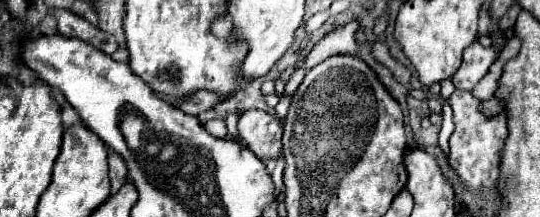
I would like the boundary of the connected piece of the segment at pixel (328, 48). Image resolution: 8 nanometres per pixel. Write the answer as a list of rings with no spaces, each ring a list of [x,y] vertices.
[[[352,21],[329,32],[307,56],[306,70],[310,71],[314,66],[328,58],[328,56],[334,54],[349,53],[355,55],[359,49],[354,39],[354,33],[357,28],[358,23]]]

